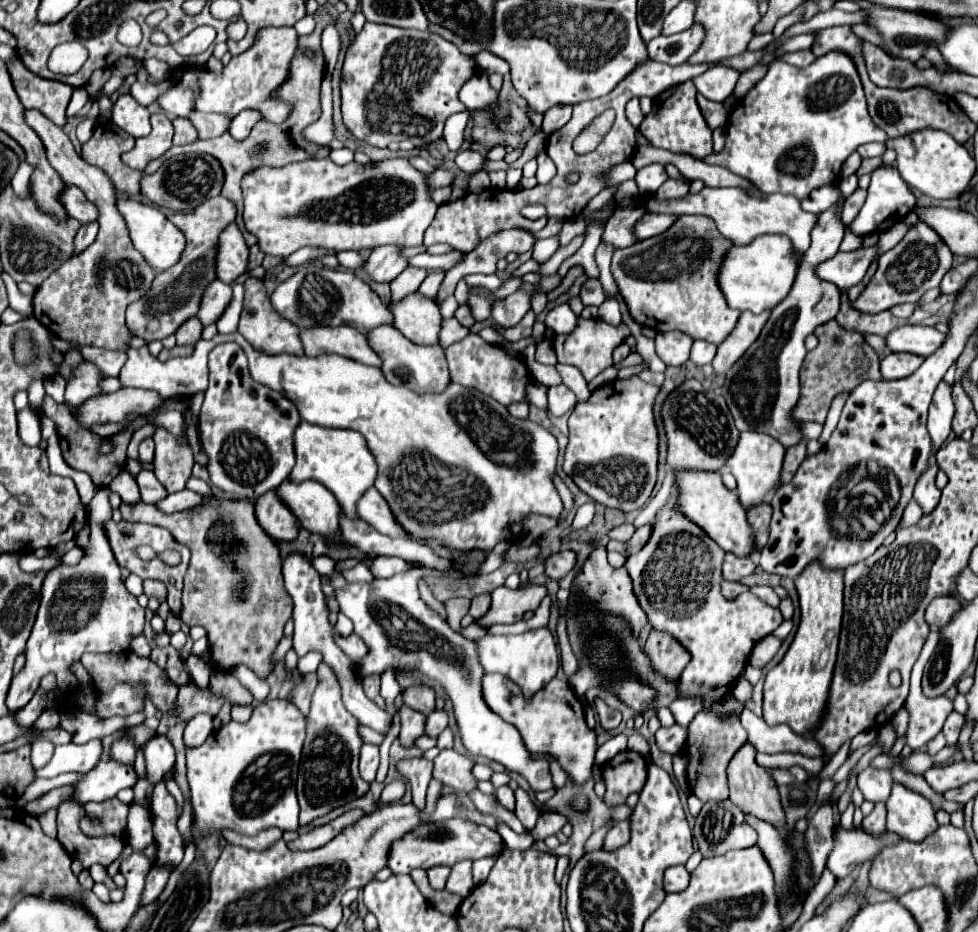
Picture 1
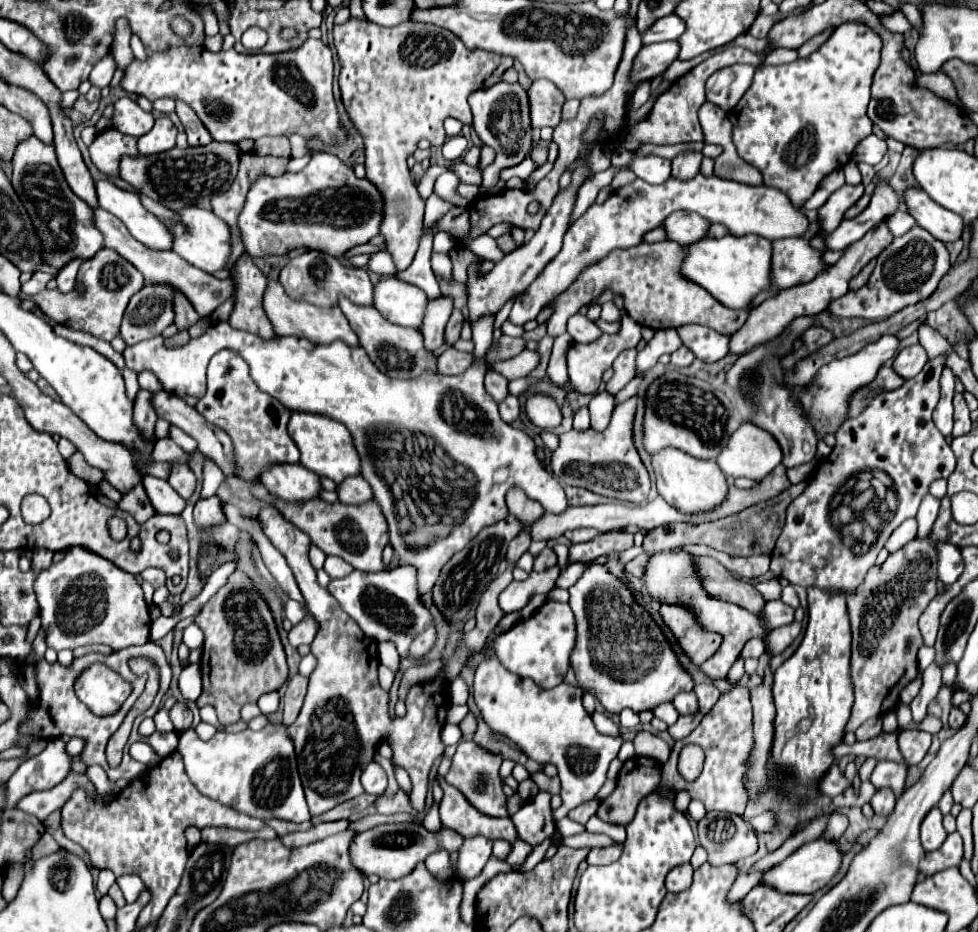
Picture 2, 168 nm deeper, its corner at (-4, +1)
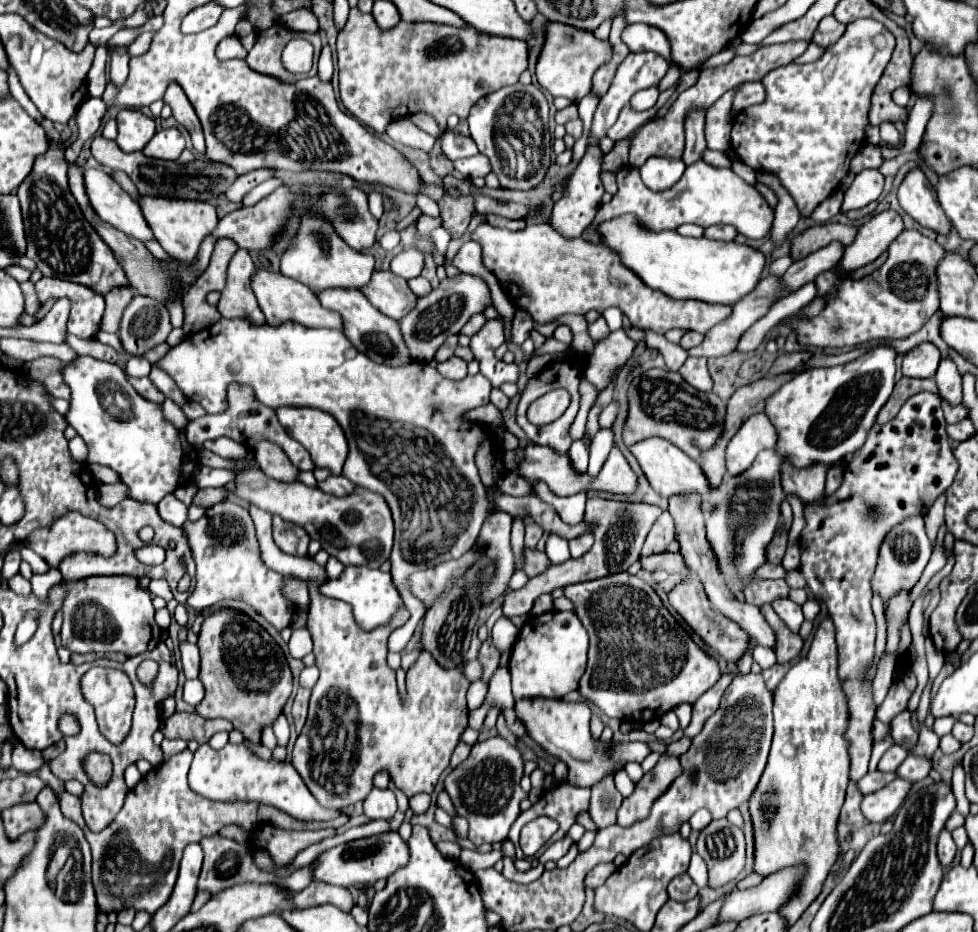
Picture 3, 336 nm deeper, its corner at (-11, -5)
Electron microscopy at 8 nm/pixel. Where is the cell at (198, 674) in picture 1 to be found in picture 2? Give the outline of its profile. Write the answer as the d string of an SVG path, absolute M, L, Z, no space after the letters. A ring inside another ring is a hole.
M207 705L201 708L200 716L202 721L212 724L216 728L217 732L224 731L224 726L222 727L222 725L219 723L217 715L216 715L216 711L213 707Z

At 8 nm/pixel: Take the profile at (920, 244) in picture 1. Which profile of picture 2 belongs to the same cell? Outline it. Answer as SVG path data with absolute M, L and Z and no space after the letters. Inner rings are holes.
M921 227L909 229L905 235L895 237L885 251L877 257L877 265L869 277L869 281L857 289L847 291L845 297L835 299L827 311L833 321L841 319L869 319L869 321L881 321L891 317L893 313L905 309L907 305L915 305L917 301L923 301L929 297L941 277L949 271L949 251L945 249L945 243L937 241L929 231Z

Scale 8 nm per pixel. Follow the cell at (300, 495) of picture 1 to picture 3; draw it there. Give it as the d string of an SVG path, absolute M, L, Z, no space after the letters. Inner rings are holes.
M258 443L254 449L254 459L260 463L264 475L284 483L298 481L300 469L294 467L288 455L284 455L284 451L280 451L274 443Z

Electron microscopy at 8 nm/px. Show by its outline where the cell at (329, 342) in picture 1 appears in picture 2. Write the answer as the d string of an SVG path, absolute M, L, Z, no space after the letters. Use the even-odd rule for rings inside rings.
M279 281L267 283L267 289L263 293L263 309L273 325L275 335L295 335L295 337L305 337L315 343L331 343L335 339L341 339L347 345L359 345L357 335L353 333L347 317L341 313L337 305L331 305L329 309L319 309L313 303L291 299Z

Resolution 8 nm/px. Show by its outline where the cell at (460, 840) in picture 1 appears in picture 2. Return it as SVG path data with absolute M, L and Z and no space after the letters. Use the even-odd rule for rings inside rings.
M387 823L387 825L377 825L369 831L357 833L355 839L351 841L349 847L349 857L353 861L353 867L359 869L365 877L369 875L379 875L383 879L399 879L415 869L419 861L425 861L429 853L435 849L443 847L449 853L459 851L463 843L463 837L457 835L451 829L441 829L439 833L429 833L425 827L415 825L415 823Z

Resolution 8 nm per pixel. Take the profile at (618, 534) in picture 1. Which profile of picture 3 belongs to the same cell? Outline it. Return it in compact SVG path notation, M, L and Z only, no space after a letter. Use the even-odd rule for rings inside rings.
M592 497L586 501L586 521L588 523L596 523L596 531L594 531L594 545L588 553L584 553L578 559L568 559L560 565L552 565L548 571L532 577L522 589L516 591L508 591L504 595L504 603L502 603L502 611L506 617L512 615L526 615L530 613L534 601L544 595L544 593L552 593L558 587L566 587L572 583L580 583L580 581L592 581L592 579L600 579L612 573L620 573L626 571L638 557L640 557L640 549L644 545L644 539L652 527L652 523L658 519L662 511L654 505L642 505L642 503L618 503L618 501L608 501L608 499L600 499L600 497Z

